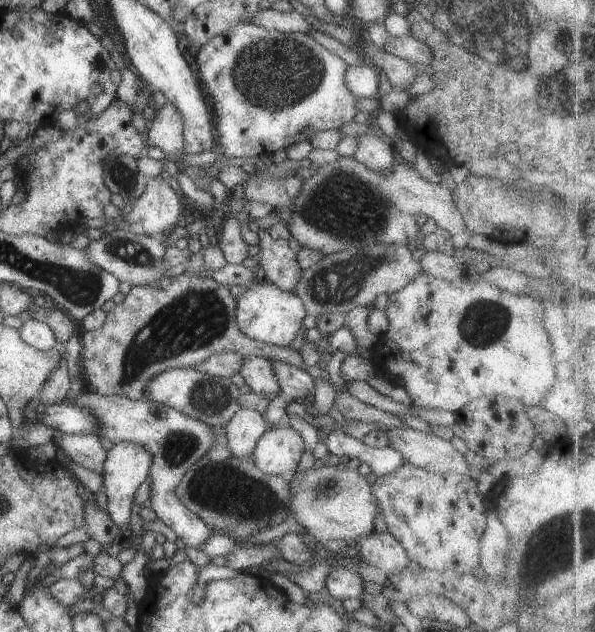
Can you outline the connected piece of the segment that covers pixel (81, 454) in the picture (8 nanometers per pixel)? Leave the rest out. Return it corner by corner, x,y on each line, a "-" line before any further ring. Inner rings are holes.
54,431
52,439
67,459
80,467
102,473
101,465
105,460
106,450
100,446
98,435
94,432
67,434

